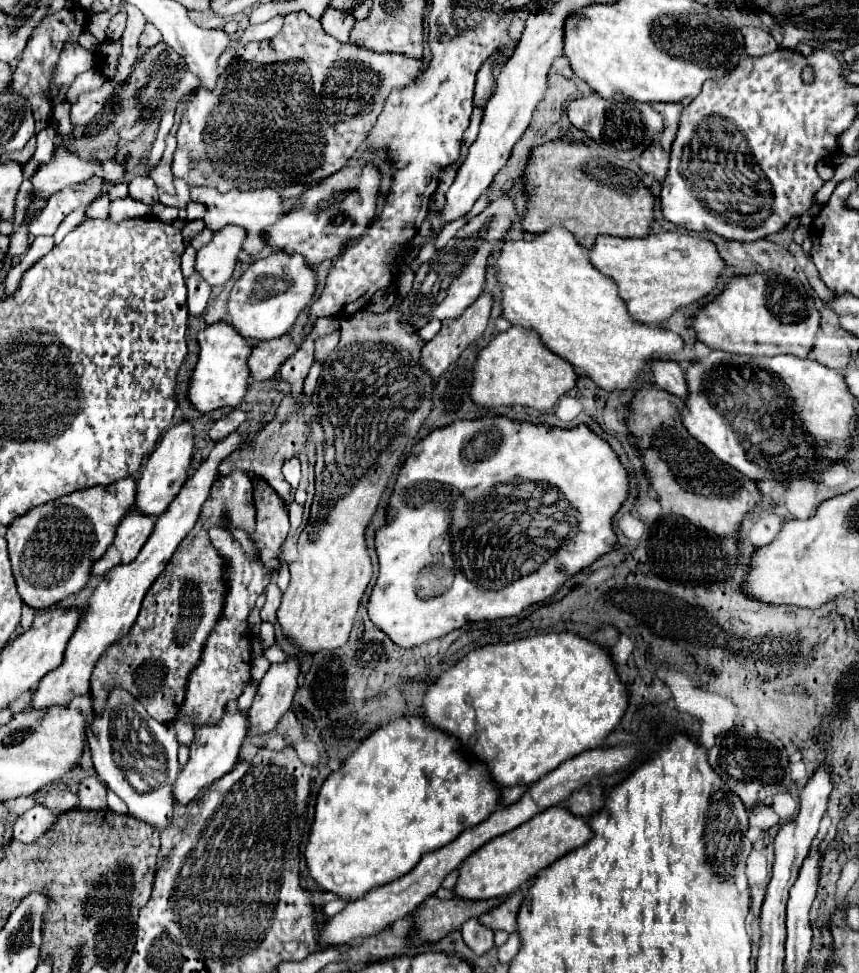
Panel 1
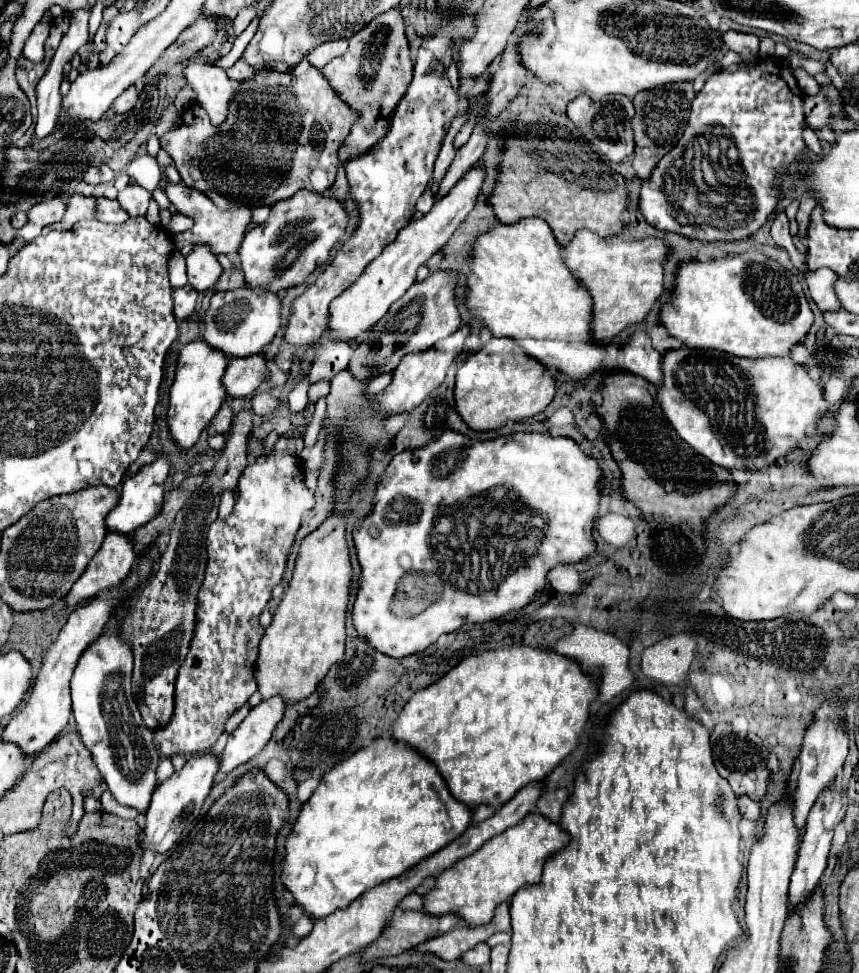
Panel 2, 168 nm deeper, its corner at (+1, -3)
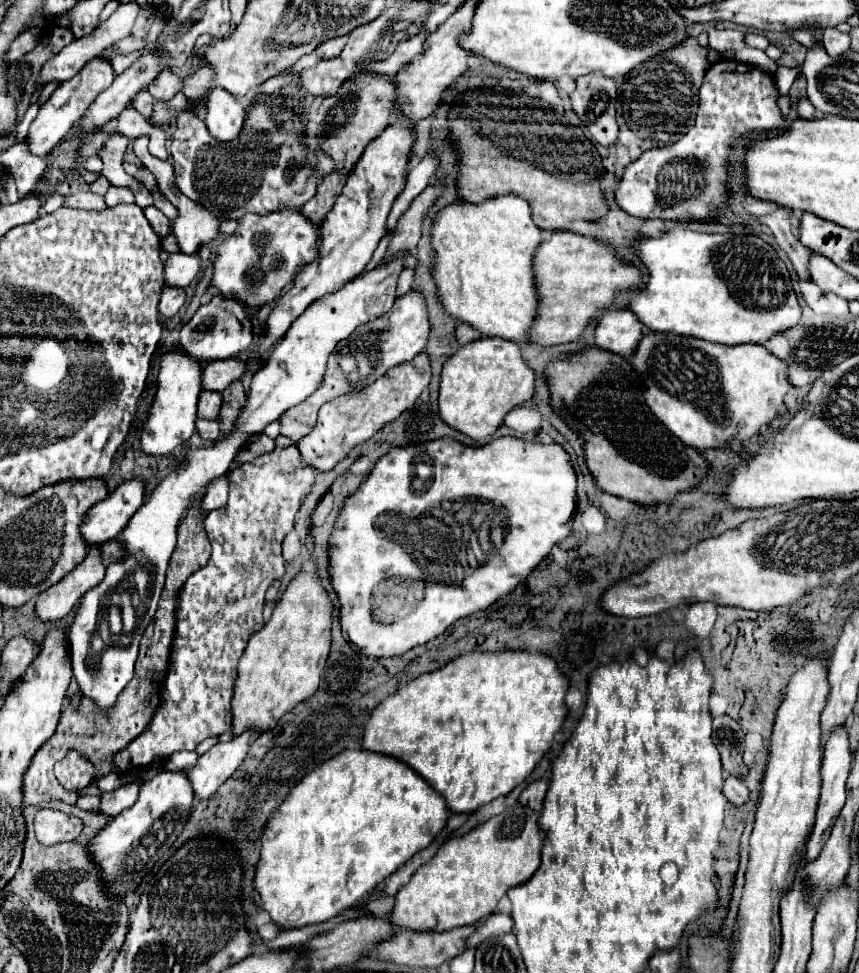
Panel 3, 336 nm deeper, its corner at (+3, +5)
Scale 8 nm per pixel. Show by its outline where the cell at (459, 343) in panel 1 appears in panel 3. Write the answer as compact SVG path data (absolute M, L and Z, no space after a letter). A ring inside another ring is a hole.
M425 352L417 354L409 362L401 362L389 370L381 380L377 378L373 384L363 388L361 392L353 392L347 396L339 396L319 410L319 418L315 428L297 444L301 458L307 466L317 470L331 470L337 462L341 462L353 446L371 438L377 430L381 430L387 422L393 422L399 414L403 414L419 394L429 386L431 380L431 362Z

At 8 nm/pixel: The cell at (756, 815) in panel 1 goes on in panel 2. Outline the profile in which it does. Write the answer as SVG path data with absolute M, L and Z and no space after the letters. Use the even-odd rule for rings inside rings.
M739 796L737 800L739 800L739 812L741 812L743 818L747 818L747 820L757 820L757 818L761 816L761 812L759 812L759 802L751 800L749 796Z

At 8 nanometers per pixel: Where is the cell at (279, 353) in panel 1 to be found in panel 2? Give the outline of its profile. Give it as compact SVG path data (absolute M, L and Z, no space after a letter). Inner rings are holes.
M259 354L251 358L231 358L223 374L223 386L229 398L253 396L263 380L267 380L267 360Z

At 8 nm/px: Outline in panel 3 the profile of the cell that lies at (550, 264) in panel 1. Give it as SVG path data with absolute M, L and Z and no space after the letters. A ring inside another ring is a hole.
M499 196L483 204L451 204L437 214L431 234L433 248L437 252L433 274L445 310L451 316L471 324L483 336L497 336L503 340L515 340L517 344L529 344L539 308L533 256L543 240L543 232L533 222L529 204L519 196Z

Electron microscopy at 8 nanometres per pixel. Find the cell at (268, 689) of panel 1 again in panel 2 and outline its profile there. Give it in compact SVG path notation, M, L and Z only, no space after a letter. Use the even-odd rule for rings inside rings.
M277 696L263 700L247 714L241 726L227 740L227 746L219 758L219 776L227 776L231 770L249 762L263 750L275 726L283 718L283 706L283 700Z

